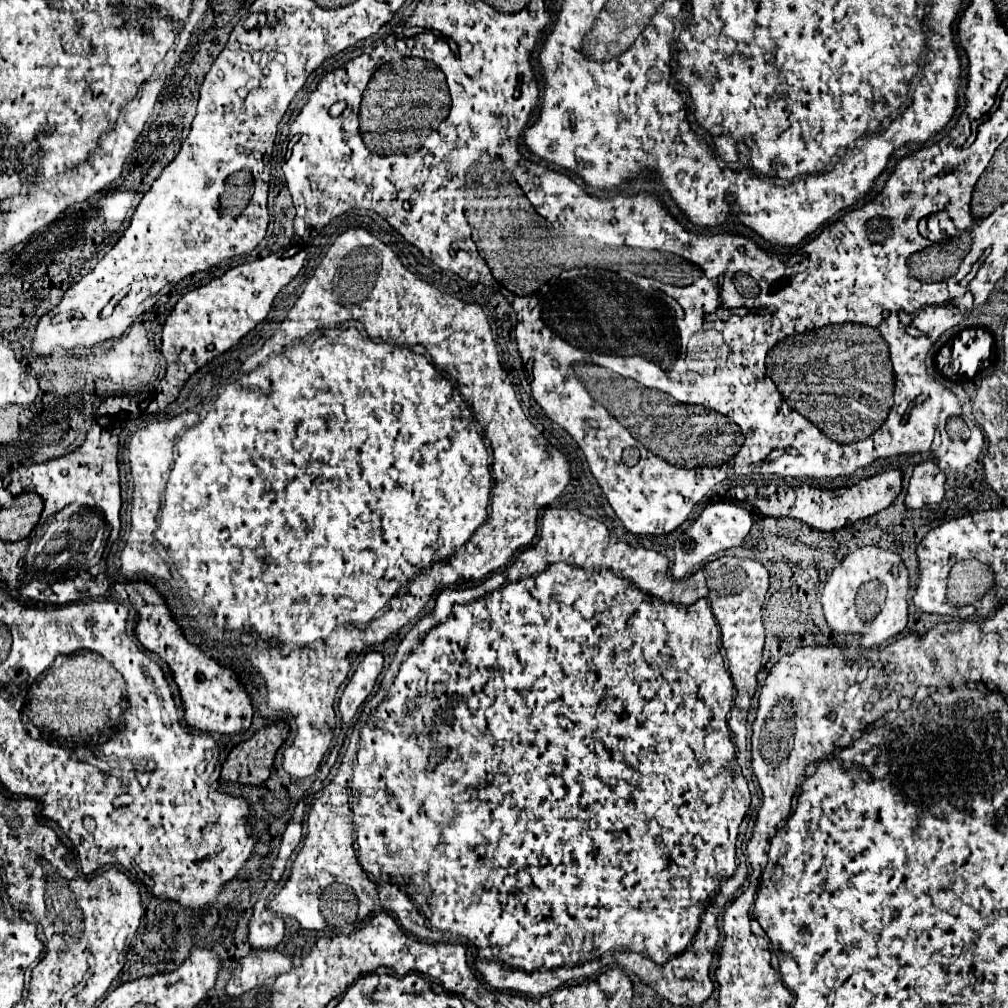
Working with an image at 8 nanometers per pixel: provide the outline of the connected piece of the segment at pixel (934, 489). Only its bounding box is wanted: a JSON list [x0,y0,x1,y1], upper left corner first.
[905,461,945,509]

